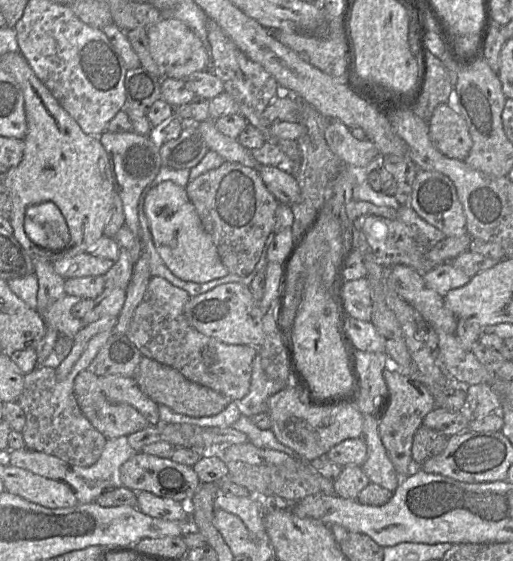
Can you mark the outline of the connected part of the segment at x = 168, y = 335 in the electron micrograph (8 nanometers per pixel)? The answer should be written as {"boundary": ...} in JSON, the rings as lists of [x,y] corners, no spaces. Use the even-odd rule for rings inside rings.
{"boundary":[[[152,276],[134,311],[126,336],[142,356],[176,369],[186,379],[217,391],[231,401],[244,398],[250,389],[257,348],[225,344],[197,331],[184,315],[184,307],[190,298],[186,291],[166,279]]]}

